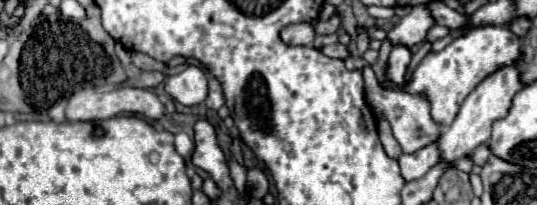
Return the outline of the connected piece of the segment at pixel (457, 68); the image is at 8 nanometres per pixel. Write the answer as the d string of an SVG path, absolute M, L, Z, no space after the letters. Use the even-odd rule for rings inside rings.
M502 25L476 27L470 33L454 39L442 51L428 51L416 65L410 77L400 85L408 93L422 93L432 107L432 117L438 125L450 125L462 105L462 101L474 91L474 87L502 65L510 65L520 57L520 39Z

